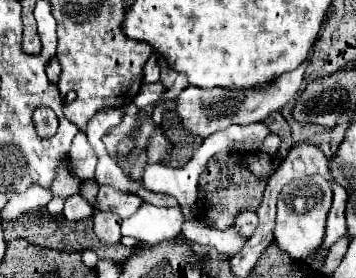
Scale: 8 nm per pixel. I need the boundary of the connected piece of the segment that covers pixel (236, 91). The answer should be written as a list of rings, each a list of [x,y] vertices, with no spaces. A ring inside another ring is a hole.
[[[313,50],[309,52],[307,60],[297,66],[291,72],[285,72],[281,76],[277,76],[273,82],[259,86],[259,88],[233,88],[233,90],[225,90],[225,88],[199,88],[199,86],[187,86],[179,96],[177,96],[177,114],[183,122],[183,126],[191,132],[197,134],[201,138],[207,138],[213,132],[225,130],[229,124],[251,124],[251,122],[261,122],[265,120],[271,112],[281,110],[285,104],[289,104],[299,92],[301,92],[301,82],[303,82],[303,74],[305,68],[311,60]]]

